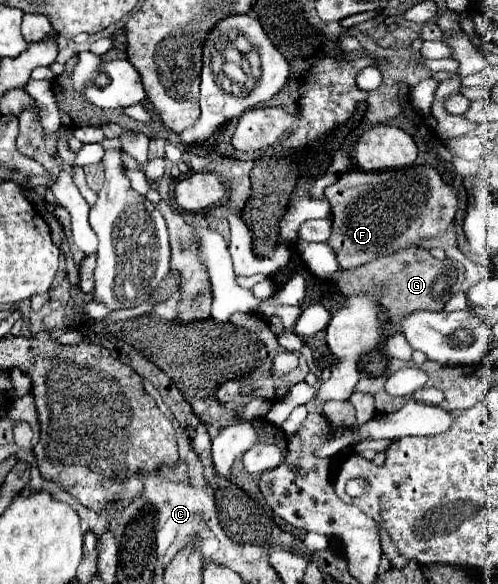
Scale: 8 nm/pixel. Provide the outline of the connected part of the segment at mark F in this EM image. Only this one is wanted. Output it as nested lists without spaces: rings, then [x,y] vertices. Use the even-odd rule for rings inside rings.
[[[408,166],[400,170],[388,170],[388,172],[360,172],[350,170],[338,178],[332,186],[324,190],[330,208],[332,208],[332,234],[330,234],[330,246],[338,258],[340,268],[354,268],[362,266],[382,254],[392,254],[406,246],[416,246],[420,238],[430,236],[442,236],[444,230],[452,224],[458,200],[454,190],[442,180],[438,170],[432,166]]]

